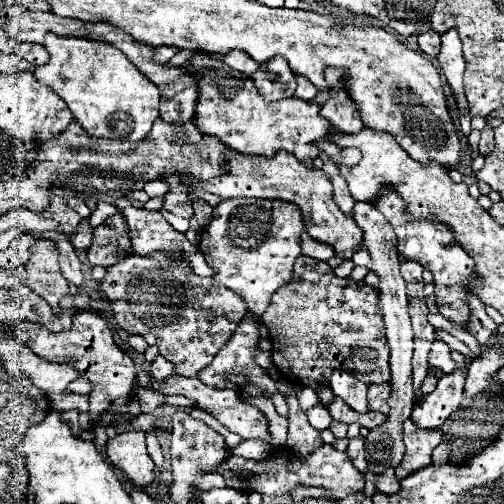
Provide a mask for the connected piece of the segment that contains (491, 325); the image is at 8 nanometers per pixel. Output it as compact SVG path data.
M476 295L470 297L468 305L470 305L470 325L466 325L466 329L478 339L482 347L488 347L496 335L498 325L486 315L484 303Z

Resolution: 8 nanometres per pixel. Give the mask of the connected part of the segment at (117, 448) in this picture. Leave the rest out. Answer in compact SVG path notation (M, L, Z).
M130 431L106 441L106 455L110 463L122 471L124 479L134 487L146 489L156 483L154 461L146 451L146 433Z

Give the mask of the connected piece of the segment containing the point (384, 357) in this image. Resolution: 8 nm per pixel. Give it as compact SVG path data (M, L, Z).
M300 255L294 263L292 281L272 295L272 303L262 315L262 323L270 331L272 361L278 371L282 369L288 381L312 389L318 387L322 375L338 367L366 379L366 385L390 381L390 349L374 297L368 285L340 279L324 261Z

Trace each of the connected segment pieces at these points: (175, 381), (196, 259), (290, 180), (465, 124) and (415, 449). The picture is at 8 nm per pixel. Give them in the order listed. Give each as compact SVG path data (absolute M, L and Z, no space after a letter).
M172 375L164 381L150 381L150 389L160 391L164 395L184 395L196 401L196 405L208 413L212 413L224 427L228 427L232 433L240 435L242 439L262 439L262 441L270 441L270 433L268 433L268 421L266 417L252 405L242 403L238 399L238 395L234 393L234 389L220 389L220 387L208 387L204 385L200 379L190 379L190 377L180 377L180 375Z
M116 199L114 205L118 207L118 211L124 215L126 219L126 225L128 225L128 231L130 231L130 241L132 241L132 249L134 253L138 255L148 255L152 251L164 251L164 253L170 253L172 257L180 257L180 259L186 259L192 267L192 271L198 275L198 277L212 277L214 275L214 269L210 269L210 265L206 263L202 251L192 245L184 233L178 233L176 229L172 229L172 225L160 215L160 211L146 211L146 209L134 209L132 203L128 199Z
M278 151L272 159L258 155L236 155L230 161L230 171L210 179L210 181L192 181L184 177L184 183L198 191L210 191L224 199L228 197L258 197L258 199L282 199L296 203L302 211L308 235L320 243L328 243L334 249L334 257L350 261L352 255L360 249L364 231L356 225L356 221L342 213L340 207L332 199L332 183L322 173L322 169L310 169L300 163L294 155L286 151Z
M452 29L442 35L442 49L438 55L438 67L442 69L442 75L446 77L446 83L450 85L456 107L460 111L460 131L464 135L470 133L470 115L468 115L468 103L464 97L462 87L462 75L464 75L464 57L462 57L462 45L458 33Z
M410 419L404 425L404 445L406 453L402 463L396 467L396 477L404 479L410 473L428 467L432 463L432 449L442 441L442 433L438 429L418 429Z

